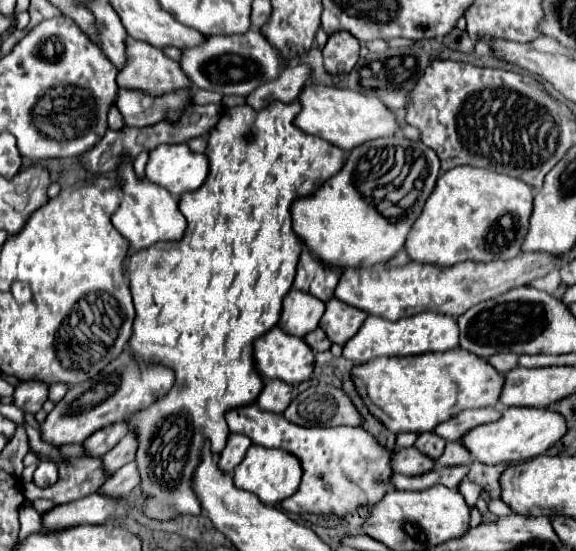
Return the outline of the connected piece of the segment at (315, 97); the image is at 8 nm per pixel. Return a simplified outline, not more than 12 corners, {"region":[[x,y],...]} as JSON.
{"region":[[309,83],[295,125],[345,151],[403,125],[379,97]]}

